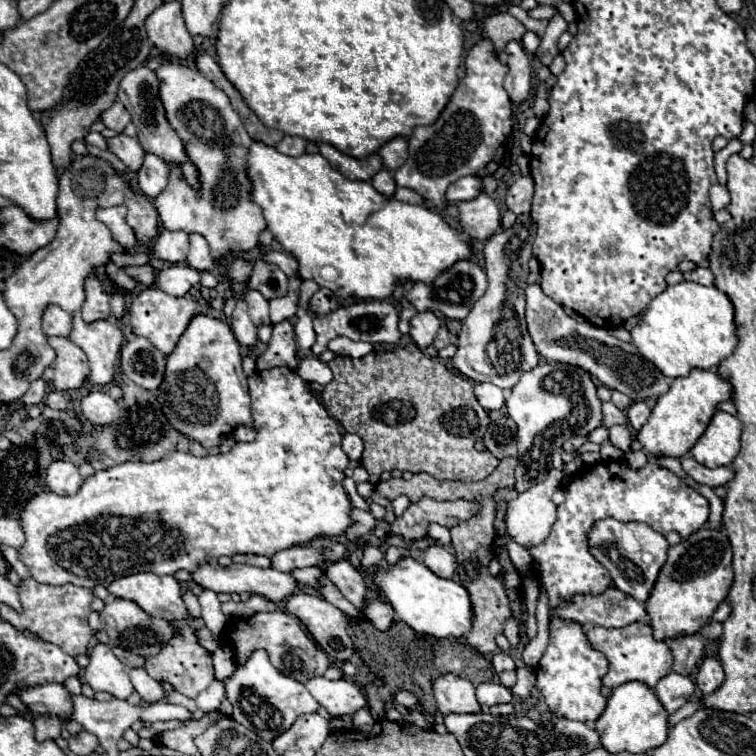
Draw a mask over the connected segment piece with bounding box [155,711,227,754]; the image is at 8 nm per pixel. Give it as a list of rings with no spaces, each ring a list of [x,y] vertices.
[[[221,711],[207,713],[207,715],[203,715],[203,717],[197,719],[197,721],[183,723],[183,725],[177,727],[177,729],[161,731],[159,737],[155,739],[155,743],[185,754],[187,753],[187,749],[196,747],[194,739],[197,735],[201,735],[207,727],[211,727],[211,723],[219,723],[219,719],[225,719],[225,717],[227,717],[227,715],[223,715]]]

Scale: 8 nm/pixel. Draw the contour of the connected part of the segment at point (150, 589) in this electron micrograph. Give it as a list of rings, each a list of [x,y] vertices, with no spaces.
[[[133,573],[113,581],[109,585],[109,591],[115,597],[135,601],[145,613],[153,617],[169,621],[187,619],[193,629],[203,627],[203,619],[189,617],[187,607],[183,603],[181,585],[173,575],[159,577],[155,573]]]

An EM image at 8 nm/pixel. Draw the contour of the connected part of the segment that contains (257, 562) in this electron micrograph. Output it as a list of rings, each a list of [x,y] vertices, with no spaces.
[[[235,555],[233,563],[247,563],[247,565],[255,565],[255,567],[271,567],[269,557],[263,557],[263,555]]]

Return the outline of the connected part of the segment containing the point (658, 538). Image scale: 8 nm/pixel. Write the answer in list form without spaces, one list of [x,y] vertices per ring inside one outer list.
[[[601,519],[589,531],[589,545],[595,559],[611,573],[615,587],[645,603],[647,595],[651,595],[651,587],[655,585],[659,569],[667,561],[667,539],[645,523],[621,523],[617,519]]]

